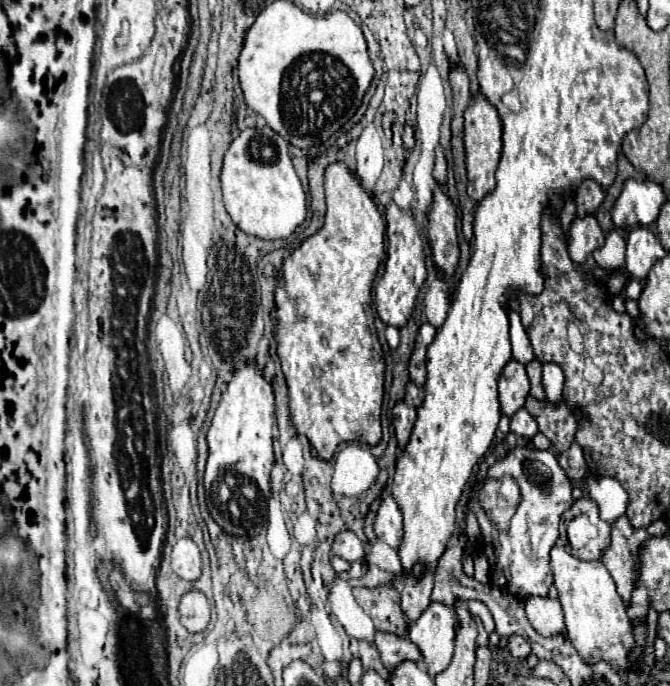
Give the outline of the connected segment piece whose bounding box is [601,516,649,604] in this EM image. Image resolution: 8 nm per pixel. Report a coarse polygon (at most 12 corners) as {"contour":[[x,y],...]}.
{"contour":[[627,516],[613,524],[601,558],[625,604],[631,598],[639,544],[649,538]]}

